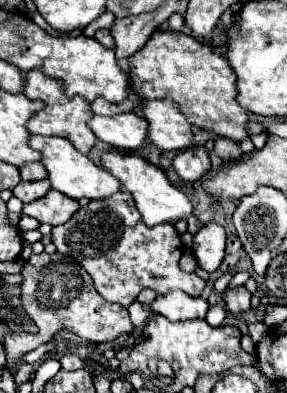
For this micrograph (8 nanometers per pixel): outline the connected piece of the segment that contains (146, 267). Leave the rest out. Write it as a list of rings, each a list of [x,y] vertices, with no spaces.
[[[119,191],[105,199],[89,201],[65,225],[51,233],[57,253],[77,259],[77,263],[91,275],[97,293],[111,301],[128,307],[135,302],[141,289],[149,287],[157,293],[181,289],[191,297],[199,297],[205,281],[195,273],[179,269],[183,245],[177,229],[171,223],[147,227],[127,191]]]

